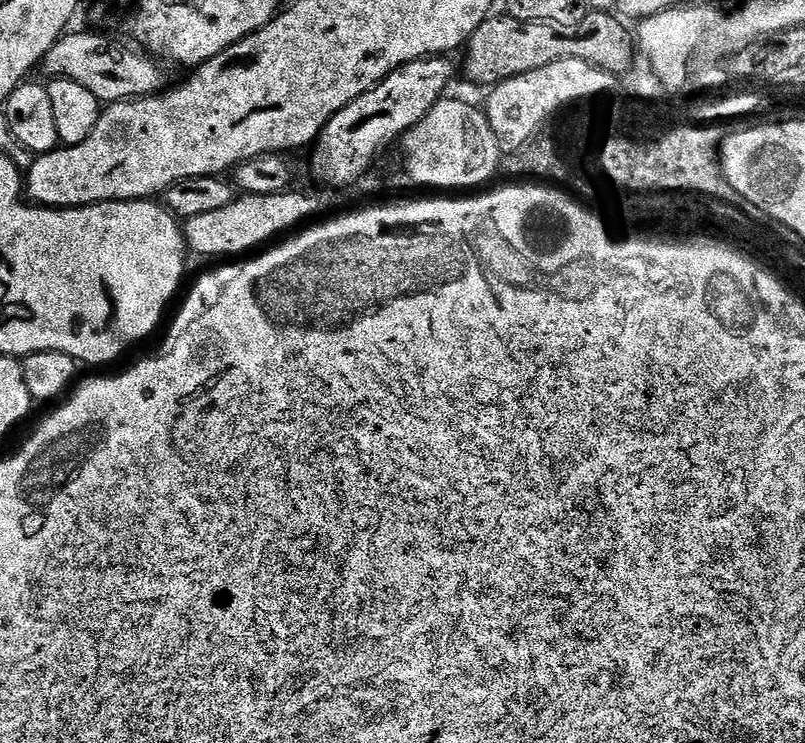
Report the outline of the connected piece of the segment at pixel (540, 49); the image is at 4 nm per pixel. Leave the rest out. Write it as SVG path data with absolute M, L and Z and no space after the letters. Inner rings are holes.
M507 14L496 15L489 15L468 39L464 72L472 83L490 88L503 80L540 69L550 62L565 60L569 56L567 47L571 37L555 25L526 23Z

